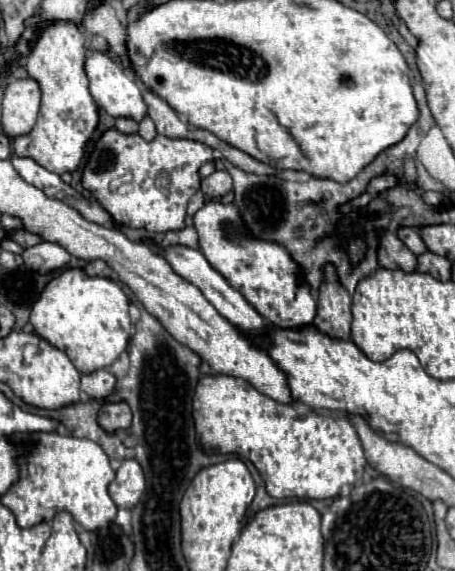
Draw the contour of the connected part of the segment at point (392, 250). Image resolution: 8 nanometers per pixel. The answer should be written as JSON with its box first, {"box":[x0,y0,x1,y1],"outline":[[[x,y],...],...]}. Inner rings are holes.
{"box":[378,233,418,273],"outline":[[[384,233],[380,247],[378,247],[378,263],[386,269],[402,269],[404,273],[414,273],[418,259],[402,241],[398,239],[396,233]]]}

